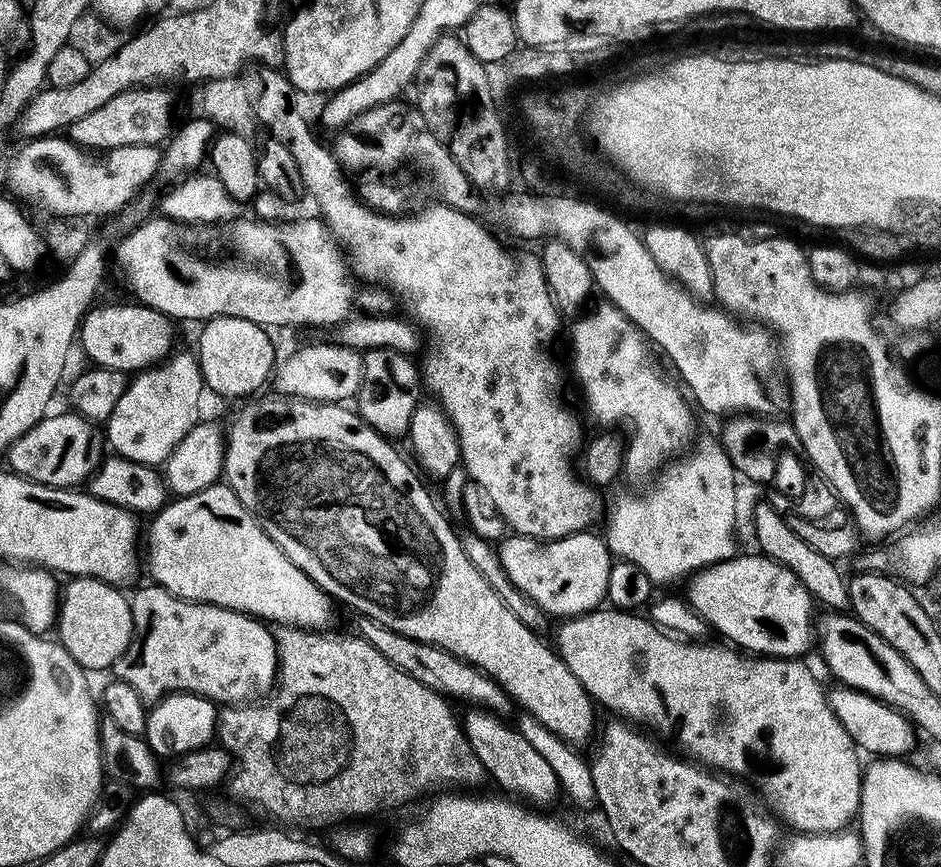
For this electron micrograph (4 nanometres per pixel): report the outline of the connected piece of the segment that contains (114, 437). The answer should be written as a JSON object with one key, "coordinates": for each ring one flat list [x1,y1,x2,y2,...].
{"coordinates":[[191,351,174,356,135,373,129,379,132,381,128,389,117,395,113,412,106,421,106,440,109,445,112,443,111,451,115,455,139,464,163,465,201,419,200,395,205,394,206,387,200,363]]}

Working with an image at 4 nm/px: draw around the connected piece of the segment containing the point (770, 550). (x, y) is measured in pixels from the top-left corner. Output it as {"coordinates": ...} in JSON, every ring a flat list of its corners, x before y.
{"coordinates":[[760,502,756,508,756,516,753,518,756,526,756,543,759,551,772,560,786,565,806,586,806,590,812,595,813,601,825,604,828,610,844,610,849,607,845,574,836,569,837,561,830,557,824,557,794,534,790,527,786,526,783,515,777,513,768,502]]}

